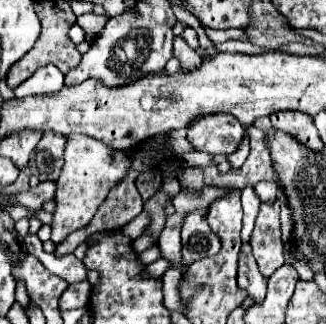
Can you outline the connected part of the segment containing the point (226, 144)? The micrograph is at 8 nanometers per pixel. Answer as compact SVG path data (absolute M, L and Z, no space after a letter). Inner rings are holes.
M213 113L197 117L187 127L187 139L195 151L209 155L231 155L237 151L245 129L233 115Z

